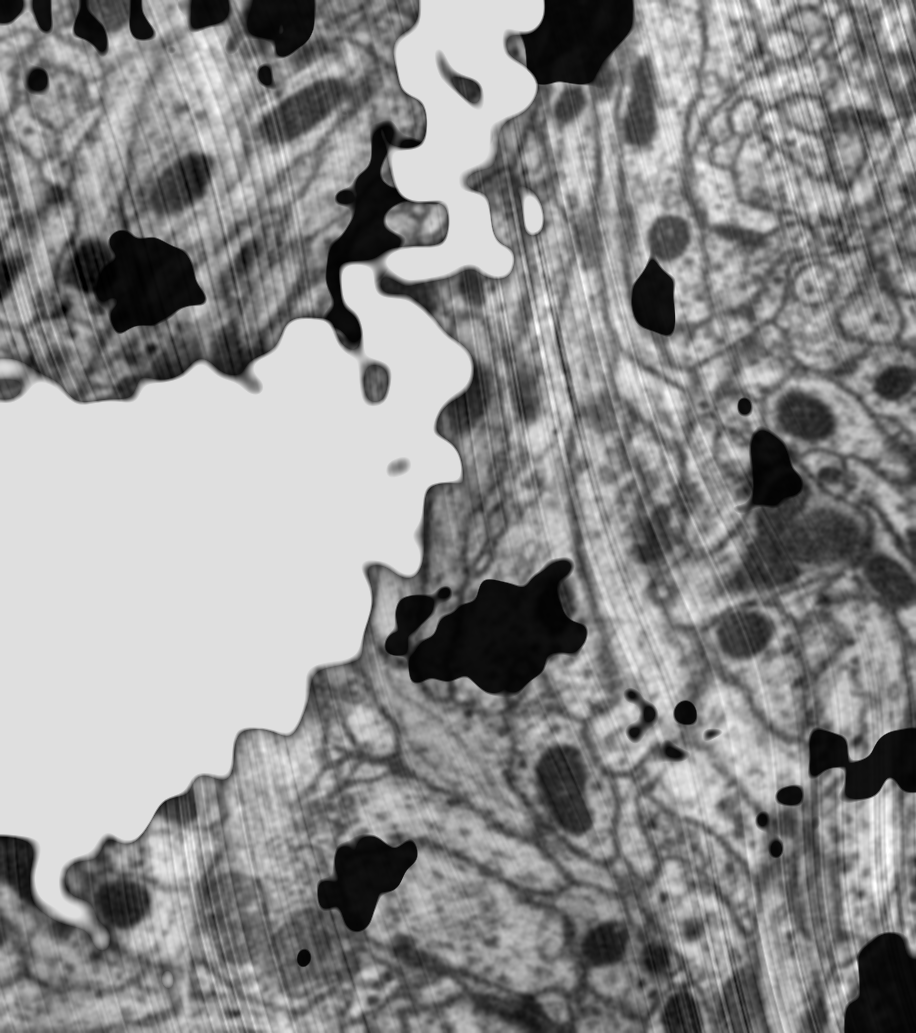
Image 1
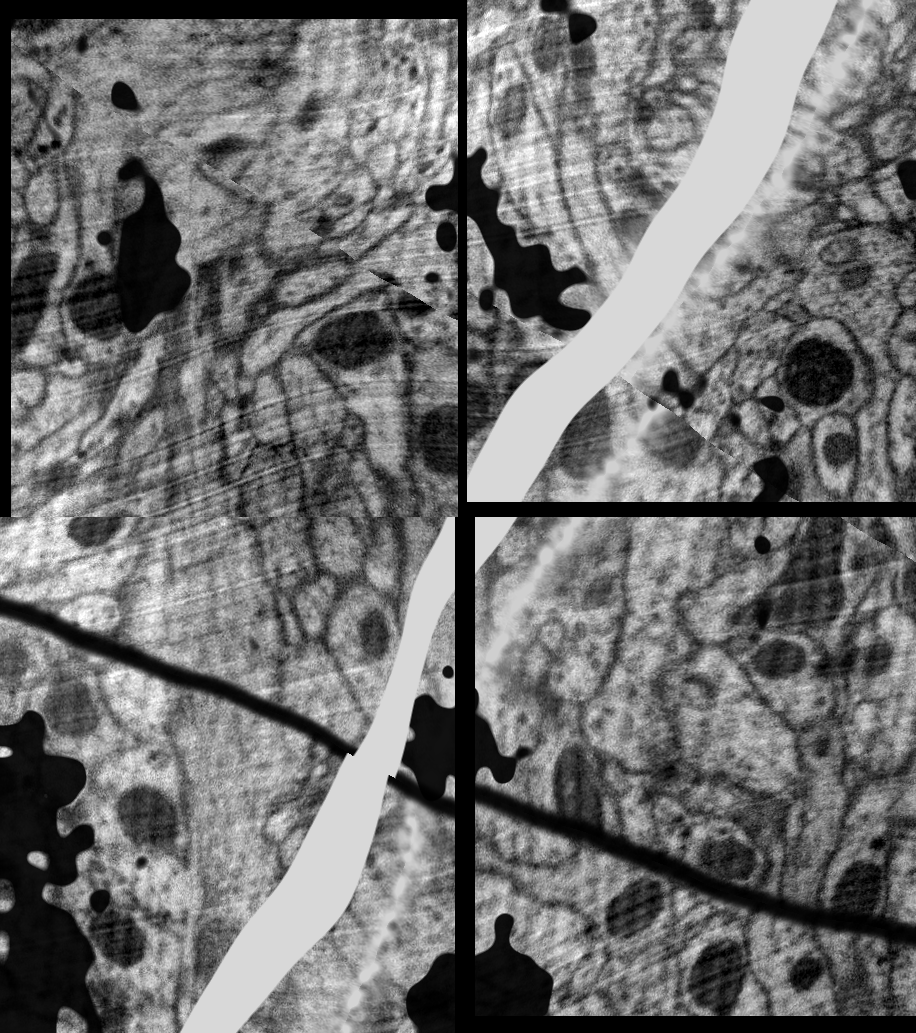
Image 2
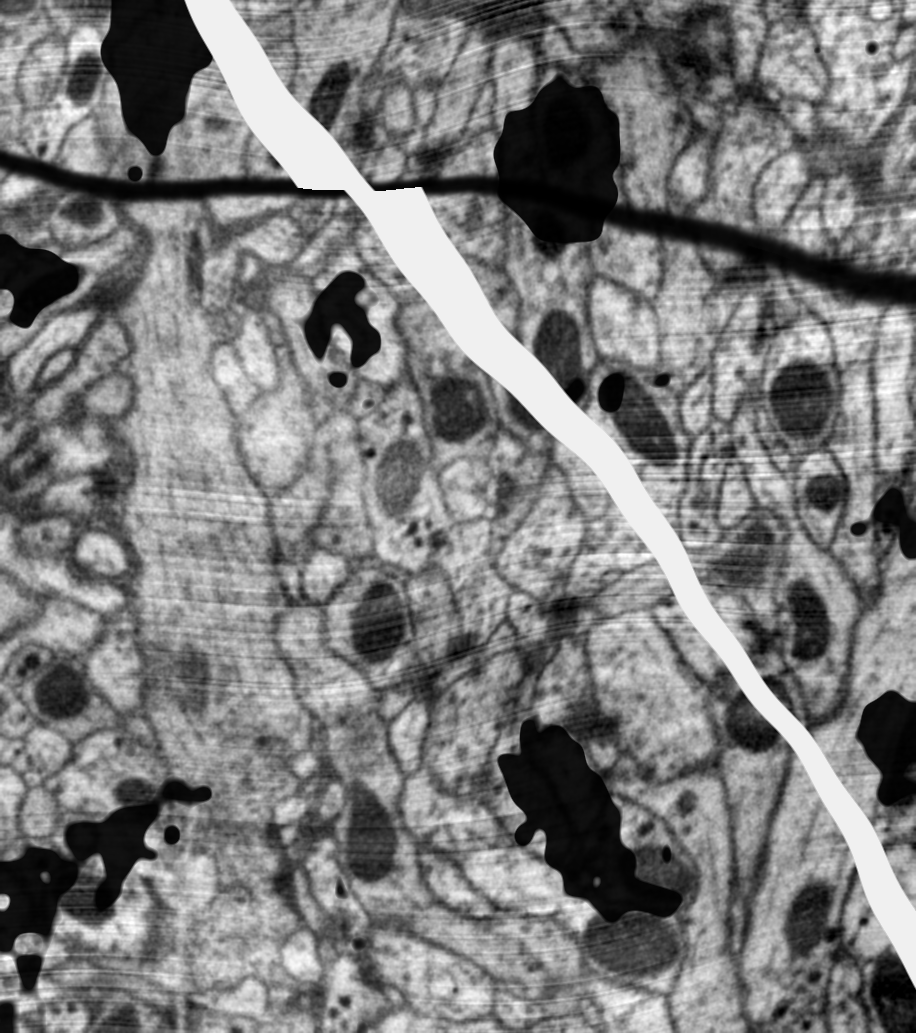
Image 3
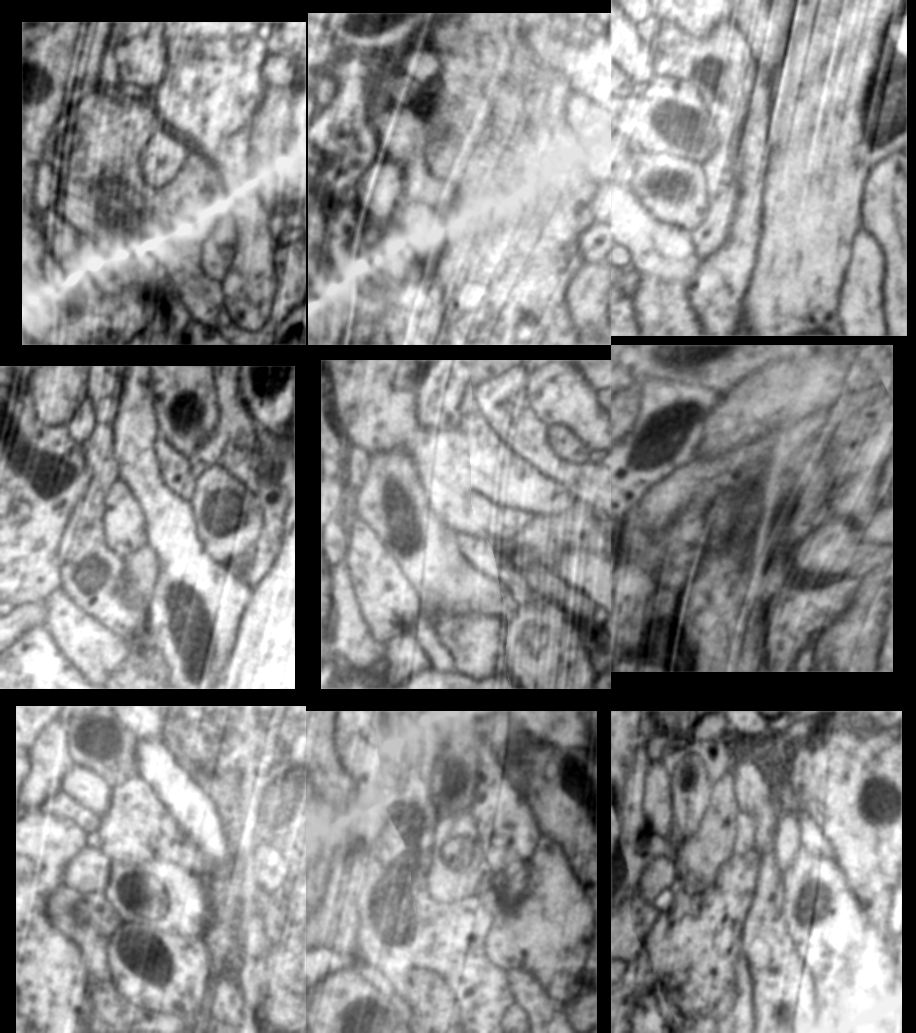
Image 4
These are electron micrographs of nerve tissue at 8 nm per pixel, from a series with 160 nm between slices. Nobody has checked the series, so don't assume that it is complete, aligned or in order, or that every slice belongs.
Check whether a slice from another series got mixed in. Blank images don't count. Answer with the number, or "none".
none

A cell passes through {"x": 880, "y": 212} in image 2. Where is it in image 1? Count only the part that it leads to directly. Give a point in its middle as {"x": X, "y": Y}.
{"x": 768, "y": 178}

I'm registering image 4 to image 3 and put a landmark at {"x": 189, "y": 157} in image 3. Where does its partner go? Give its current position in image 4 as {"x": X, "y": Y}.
{"x": 788, "y": 499}

